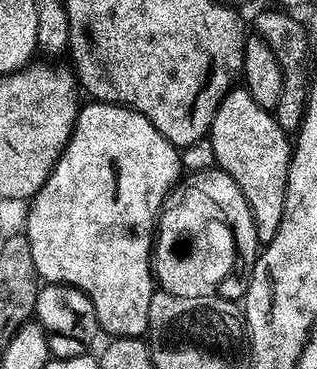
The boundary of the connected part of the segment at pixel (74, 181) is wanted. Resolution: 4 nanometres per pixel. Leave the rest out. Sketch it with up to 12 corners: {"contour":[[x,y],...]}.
{"contour":[[88,102],[30,201],[37,277],[148,331],[176,145]]}

